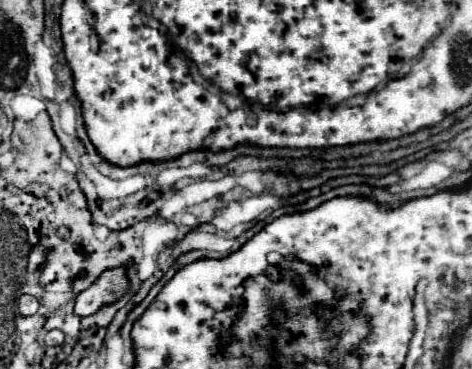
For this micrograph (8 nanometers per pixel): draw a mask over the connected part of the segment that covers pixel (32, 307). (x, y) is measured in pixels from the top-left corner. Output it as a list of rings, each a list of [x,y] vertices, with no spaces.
[[[22,296],[22,298],[18,300],[18,310],[20,310],[22,316],[32,316],[32,314],[36,314],[39,305],[39,301],[36,300],[34,296]]]

